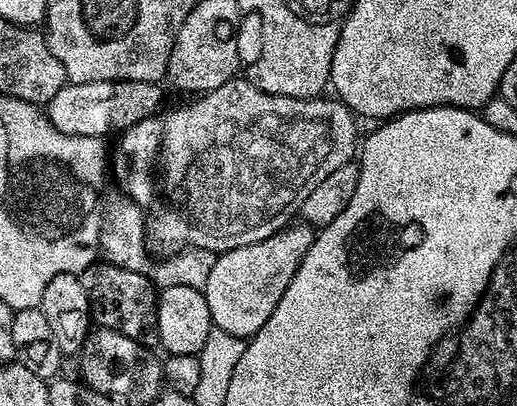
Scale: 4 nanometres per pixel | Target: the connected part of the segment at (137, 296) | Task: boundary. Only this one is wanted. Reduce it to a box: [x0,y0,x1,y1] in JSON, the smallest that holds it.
[79,261,159,348]

